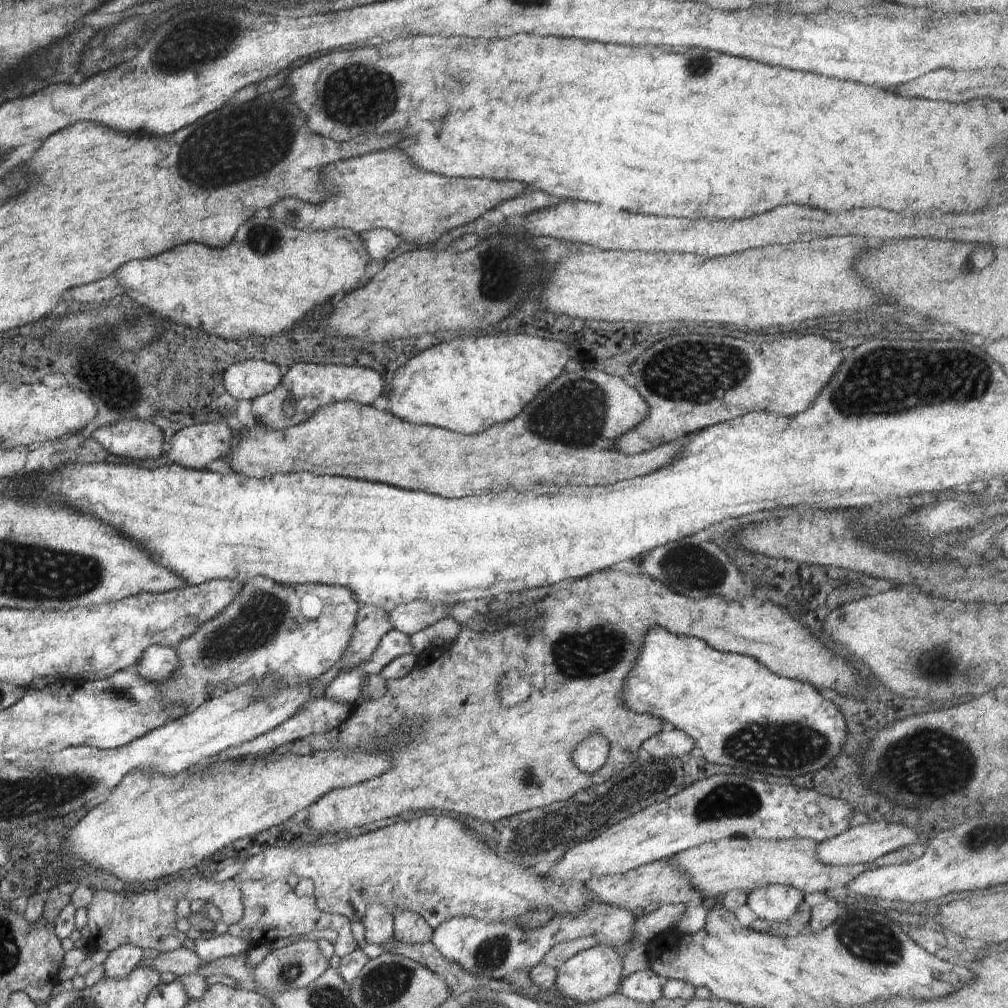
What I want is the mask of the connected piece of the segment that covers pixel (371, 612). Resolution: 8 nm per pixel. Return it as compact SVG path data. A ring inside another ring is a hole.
M374 605L360 607L352 634L353 639L342 656L346 661L340 671L349 674L350 670L372 656L382 637L394 633L388 613L387 608Z

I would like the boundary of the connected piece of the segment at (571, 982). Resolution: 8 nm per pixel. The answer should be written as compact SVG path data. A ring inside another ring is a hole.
M596 945L575 954L559 964L555 986L557 991L577 1003L586 1005L618 992L622 978L622 957L608 945Z

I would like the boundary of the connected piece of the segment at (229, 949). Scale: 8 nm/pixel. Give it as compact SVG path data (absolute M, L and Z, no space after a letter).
M230 932L213 939L198 938L194 941L194 944L193 951L200 957L203 963L209 963L230 955L246 953L251 948L251 944L248 941L234 936Z

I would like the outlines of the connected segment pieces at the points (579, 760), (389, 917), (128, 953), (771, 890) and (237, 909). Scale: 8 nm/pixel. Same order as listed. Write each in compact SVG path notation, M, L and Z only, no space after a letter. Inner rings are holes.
M593 733L582 744L576 746L572 758L574 764L590 774L598 772L607 761L609 755L609 744L600 733Z
M371 904L361 920L365 926L365 942L383 945L393 936L393 915L383 904Z
M128 943L109 952L104 963L104 977L121 979L128 976L144 958L144 951L135 944Z
M768 885L747 894L745 904L765 921L775 923L790 920L798 905L804 901L804 893L786 885Z
M232 878L222 882L214 882L214 892L209 899L222 914L222 922L227 925L236 924L244 914L240 884Z

